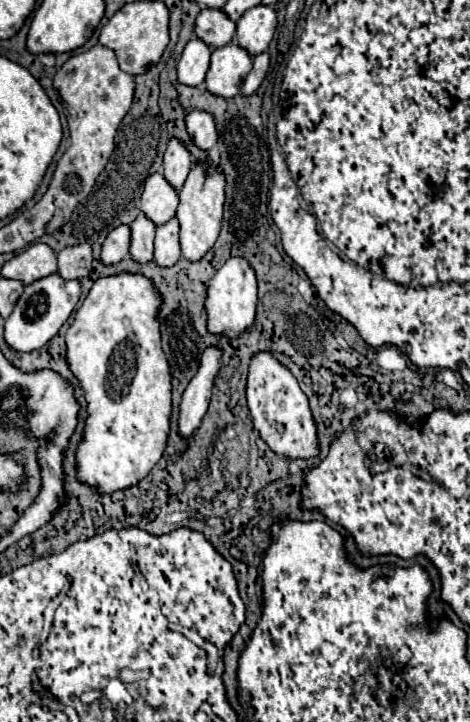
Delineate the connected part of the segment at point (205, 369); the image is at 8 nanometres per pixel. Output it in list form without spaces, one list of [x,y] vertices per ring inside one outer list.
[[[210,347],[204,351],[202,363],[190,385],[186,387],[180,403],[180,417],[178,417],[178,433],[180,437],[190,439],[202,423],[202,417],[210,403],[210,389],[212,381],[220,369],[220,351]]]

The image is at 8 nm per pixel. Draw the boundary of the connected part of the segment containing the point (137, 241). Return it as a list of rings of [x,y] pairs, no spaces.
[[[142,213],[136,217],[136,221],[130,225],[132,229],[132,243],[130,243],[130,257],[144,265],[152,261],[152,251],[154,251],[154,223],[146,219]]]

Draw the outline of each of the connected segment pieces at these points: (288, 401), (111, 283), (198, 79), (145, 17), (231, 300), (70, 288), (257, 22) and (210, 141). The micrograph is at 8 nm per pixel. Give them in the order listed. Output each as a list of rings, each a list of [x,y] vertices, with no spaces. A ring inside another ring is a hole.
[[[270,353],[254,355],[248,373],[246,397],[254,429],[258,429],[260,437],[274,453],[286,459],[310,459],[320,455],[316,421],[312,417],[308,397],[298,387],[296,377],[284,365],[280,365]]]
[[[122,273],[116,277],[104,277],[98,279],[90,293],[86,295],[86,299],[82,301],[82,305],[78,307],[72,325],[66,331],[66,363],[70,367],[70,371],[74,373],[74,377],[78,377],[82,391],[84,391],[84,399],[88,403],[88,415],[84,419],[84,433],[82,433],[82,441],[76,447],[74,459],[76,459],[76,481],[92,487],[96,493],[116,493],[116,491],[124,491],[128,487],[138,485],[150,471],[152,467],[158,463],[158,459],[162,457],[166,439],[168,439],[168,431],[170,431],[170,413],[172,413],[172,399],[170,399],[170,373],[168,373],[168,363],[166,357],[162,355],[162,347],[160,347],[160,331],[158,331],[158,321],[154,319],[154,315],[158,313],[158,293],[154,291],[154,287],[150,287],[150,281],[142,275],[132,275],[132,273]]]
[[[192,39],[178,65],[176,65],[176,77],[178,83],[188,85],[188,87],[198,87],[204,83],[206,71],[208,71],[208,63],[210,63],[210,47],[206,47],[206,43],[202,43],[200,39]]]
[[[160,1],[128,3],[108,19],[108,23],[100,31],[98,43],[116,53],[122,71],[126,71],[130,75],[142,75],[160,61],[160,55],[170,41],[168,17],[170,17],[170,13],[168,13],[166,5]]]
[[[228,259],[212,277],[206,295],[206,315],[208,315],[208,333],[224,335],[230,339],[240,337],[254,325],[256,315],[256,275],[246,259]]]
[[[58,273],[38,279],[32,285],[26,285],[12,315],[6,319],[6,325],[4,325],[4,339],[8,347],[14,351],[22,351],[22,353],[42,349],[58,333],[58,329],[66,323],[78,299],[80,299],[80,283],[64,281]]]
[[[258,5],[258,7],[252,7],[248,9],[240,21],[236,23],[236,43],[248,51],[250,57],[256,57],[260,53],[264,53],[274,37],[274,31],[276,31],[276,13],[272,7],[266,7],[266,5]]]
[[[190,111],[186,115],[186,131],[194,145],[202,151],[208,151],[218,139],[214,119],[210,119],[210,115],[206,115],[204,111]]]

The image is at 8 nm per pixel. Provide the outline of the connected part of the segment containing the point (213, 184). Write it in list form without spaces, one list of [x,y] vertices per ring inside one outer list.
[[[194,165],[182,191],[178,193],[180,205],[176,211],[176,219],[180,221],[180,247],[182,257],[188,261],[200,261],[216,243],[220,223],[222,223],[222,207],[224,207],[224,179],[222,173],[214,169],[206,169],[204,165]]]

